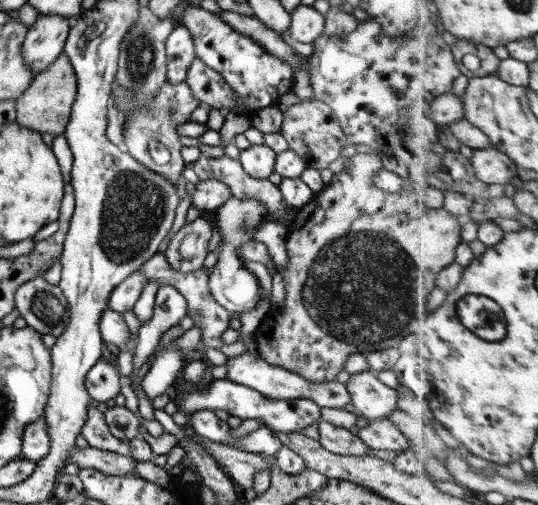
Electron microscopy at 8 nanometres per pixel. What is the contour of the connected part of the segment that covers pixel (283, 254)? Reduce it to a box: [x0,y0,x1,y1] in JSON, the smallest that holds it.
[253,220,289,271]

